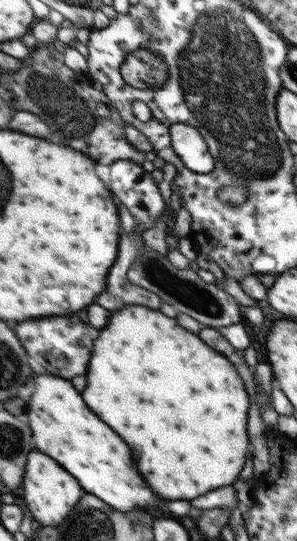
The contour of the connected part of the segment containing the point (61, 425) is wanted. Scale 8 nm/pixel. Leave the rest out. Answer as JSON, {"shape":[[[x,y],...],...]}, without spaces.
{"shape":[[[37,374],[31,376],[31,388],[25,414],[31,426],[31,442],[35,442],[37,452],[55,458],[87,494],[93,494],[111,508],[115,506],[115,510],[127,512],[135,506],[163,508],[163,502],[157,500],[139,478],[123,440],[87,410],[81,394],[73,390],[71,382],[51,374]]]}

